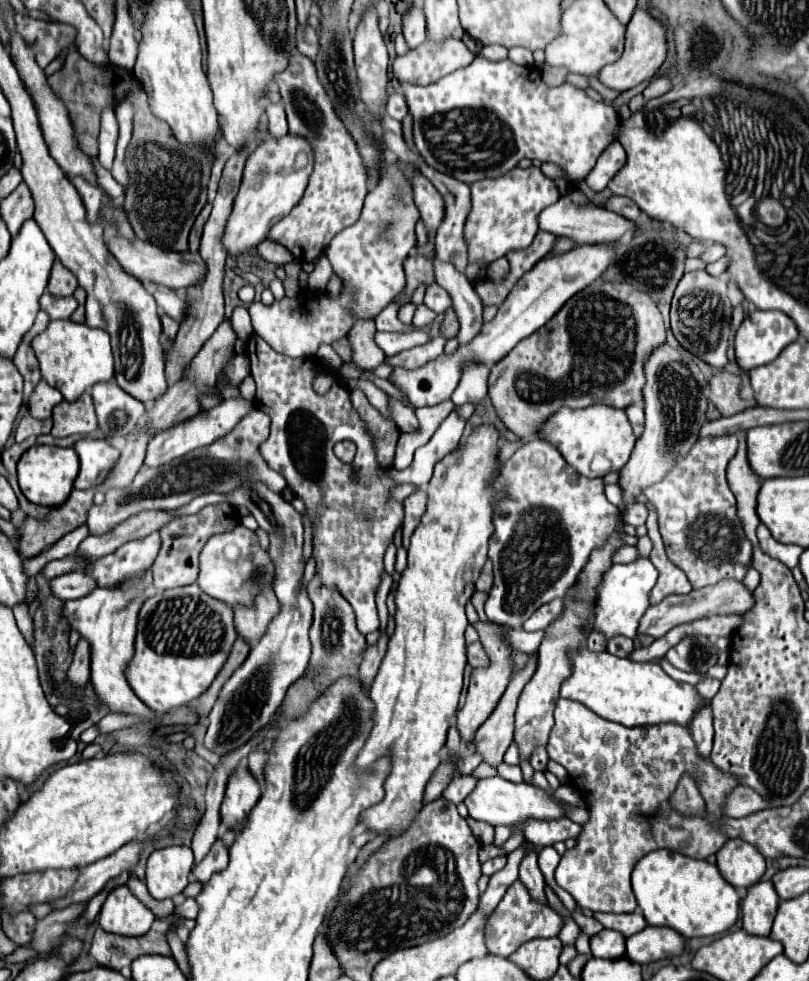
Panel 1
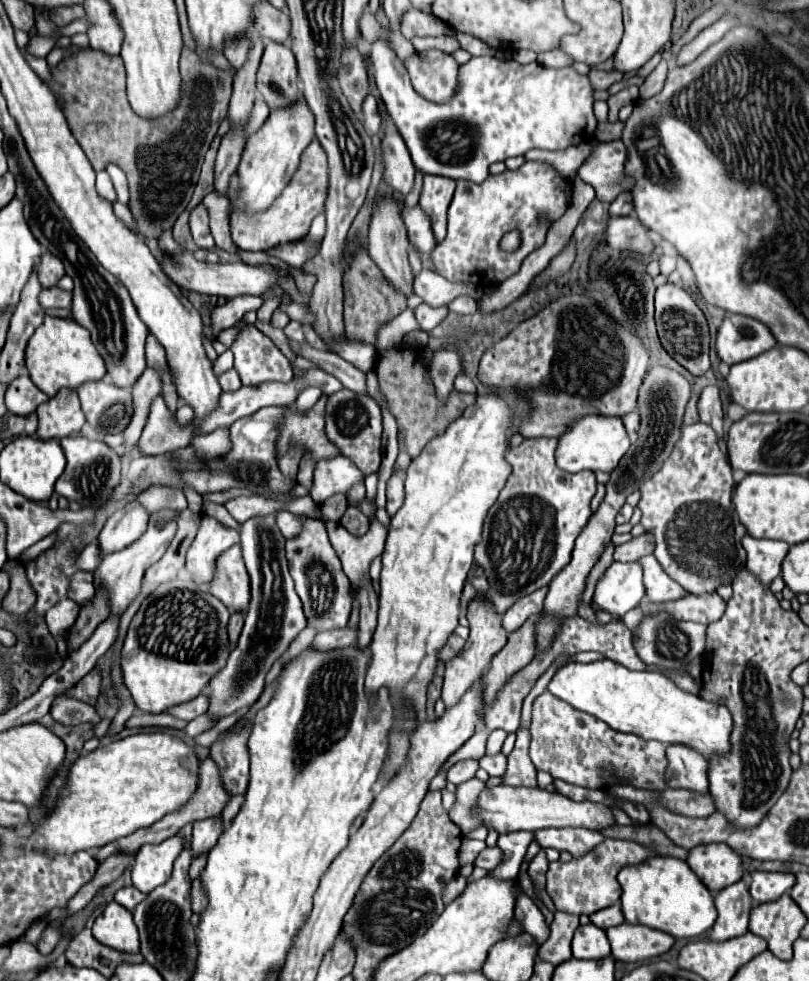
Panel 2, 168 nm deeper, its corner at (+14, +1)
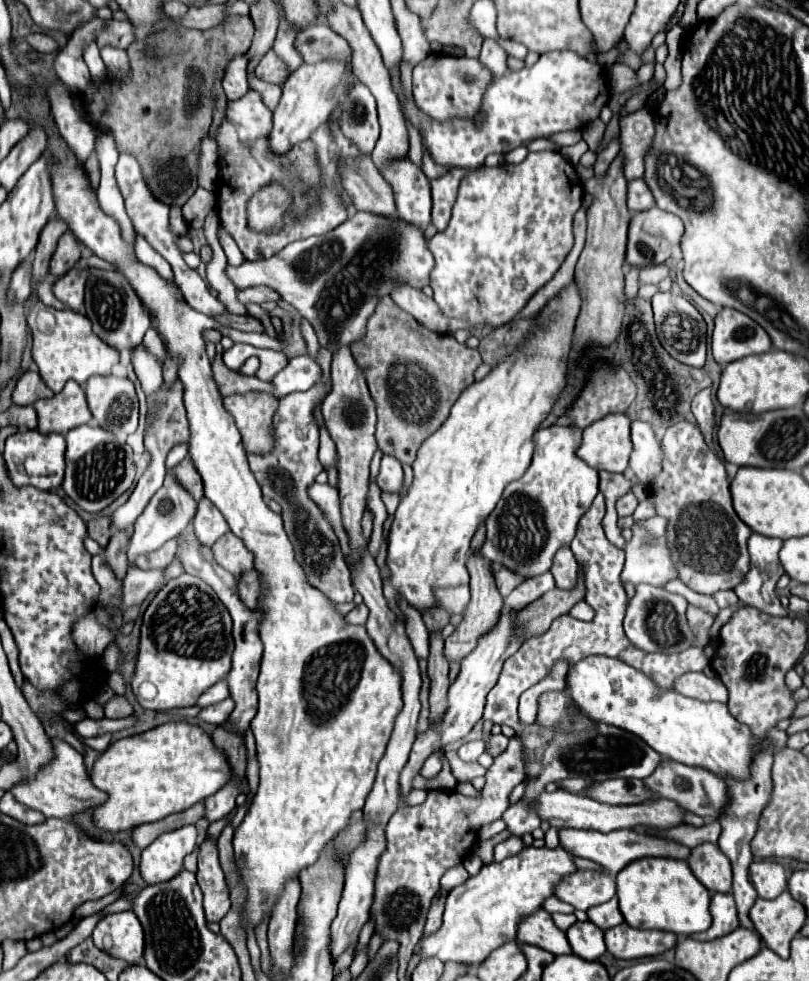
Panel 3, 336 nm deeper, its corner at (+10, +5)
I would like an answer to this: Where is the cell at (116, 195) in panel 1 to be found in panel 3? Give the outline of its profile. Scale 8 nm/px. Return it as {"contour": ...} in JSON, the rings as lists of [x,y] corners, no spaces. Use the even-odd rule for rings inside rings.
{"contour":[[[137,235],[137,247],[135,247],[135,253],[137,253],[137,259],[141,259],[141,263],[153,267],[165,281],[173,283],[173,271],[171,271],[171,265],[141,237]]]}

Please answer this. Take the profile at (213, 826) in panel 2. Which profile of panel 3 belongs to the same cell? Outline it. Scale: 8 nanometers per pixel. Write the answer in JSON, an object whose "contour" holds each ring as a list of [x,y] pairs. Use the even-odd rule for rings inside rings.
{"contour":[[[225,785],[217,793],[209,795],[205,799],[205,809],[207,809],[205,817],[209,821],[217,821],[217,819],[225,817],[231,809],[235,809],[235,799],[237,799],[239,793],[241,793],[241,787],[229,787],[229,785]]]}

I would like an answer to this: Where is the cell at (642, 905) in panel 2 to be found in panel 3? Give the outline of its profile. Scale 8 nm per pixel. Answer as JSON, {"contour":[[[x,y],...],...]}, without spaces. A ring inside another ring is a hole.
{"contour":[[[647,857],[629,863],[617,875],[617,899],[621,915],[635,929],[661,929],[689,935],[711,927],[711,895],[701,887],[685,861]]]}

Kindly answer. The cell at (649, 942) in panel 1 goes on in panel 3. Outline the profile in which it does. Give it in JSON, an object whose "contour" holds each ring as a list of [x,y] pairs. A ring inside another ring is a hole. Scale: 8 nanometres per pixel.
{"contour":[[[627,923],[611,927],[605,931],[607,951],[619,959],[641,959],[655,957],[675,947],[677,935],[669,931],[645,931],[633,929]]]}

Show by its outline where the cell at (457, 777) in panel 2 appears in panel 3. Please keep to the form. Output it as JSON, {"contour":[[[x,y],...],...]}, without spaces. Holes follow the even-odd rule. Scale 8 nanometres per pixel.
{"contour":[[[469,741],[465,745],[461,745],[459,749],[459,757],[463,761],[477,761],[477,757],[485,751],[485,743],[483,741]]]}

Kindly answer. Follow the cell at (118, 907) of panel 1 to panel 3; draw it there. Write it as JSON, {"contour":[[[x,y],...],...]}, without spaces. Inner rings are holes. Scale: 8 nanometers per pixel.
{"contour":[[[133,911],[107,915],[97,923],[91,937],[97,949],[115,959],[123,959],[129,965],[139,965],[143,959],[143,927]]]}

